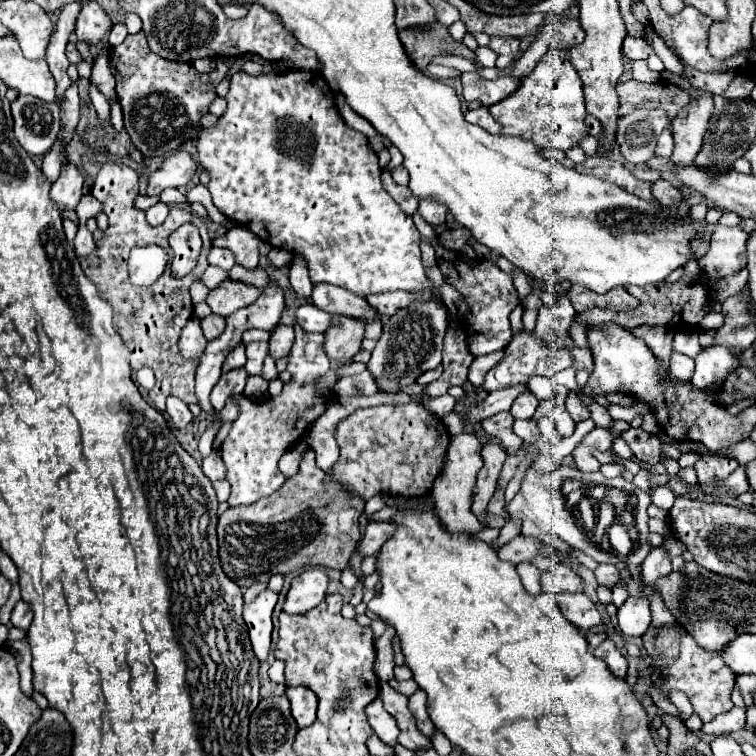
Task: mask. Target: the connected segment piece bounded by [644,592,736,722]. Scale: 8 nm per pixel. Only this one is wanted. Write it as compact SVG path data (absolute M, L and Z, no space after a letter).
M650 592L650 610L652 610L652 626L644 634L644 638L646 638L646 654L654 660L656 666L662 668L662 674L664 674L664 682L658 688L662 692L670 688L682 690L688 696L694 712L700 716L702 722L710 722L718 714L728 712L734 706L730 700L734 680L736 680L734 672L730 672L730 668L722 662L720 654L700 648L694 642L694 638L676 624L674 616L670 614L660 594L656 592Z

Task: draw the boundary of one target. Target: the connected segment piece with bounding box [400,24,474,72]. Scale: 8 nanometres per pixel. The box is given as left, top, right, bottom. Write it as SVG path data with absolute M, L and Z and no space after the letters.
M432 26L432 28L424 28L424 30L400 30L400 42L410 58L410 62L420 70L426 72L426 66L430 62L432 56L438 54L456 54L456 56L464 56L468 60L474 62L474 52L470 48L466 48L460 42L454 42L454 38L448 34L448 30L444 26Z

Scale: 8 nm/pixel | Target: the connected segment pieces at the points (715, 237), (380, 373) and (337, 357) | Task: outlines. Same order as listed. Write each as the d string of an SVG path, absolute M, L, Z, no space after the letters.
M716 224L706 256L698 260L700 270L712 278L738 274L746 268L746 238L750 238L750 234L740 230L740 226L728 228Z
M434 300L414 302L410 308L398 310L392 318L384 322L384 330L376 348L372 352L372 360L368 362L368 370L376 378L378 386L384 390L398 390L416 382L416 378L436 368L442 362L442 340L446 334L446 310L440 308Z
M346 316L336 318L340 320L340 326L334 326L324 334L326 356L334 362L352 362L354 354L360 350L360 344L364 340L364 324Z

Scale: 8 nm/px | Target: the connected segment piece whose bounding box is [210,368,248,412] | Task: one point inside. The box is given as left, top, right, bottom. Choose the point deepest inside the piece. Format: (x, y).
(233, 382)

